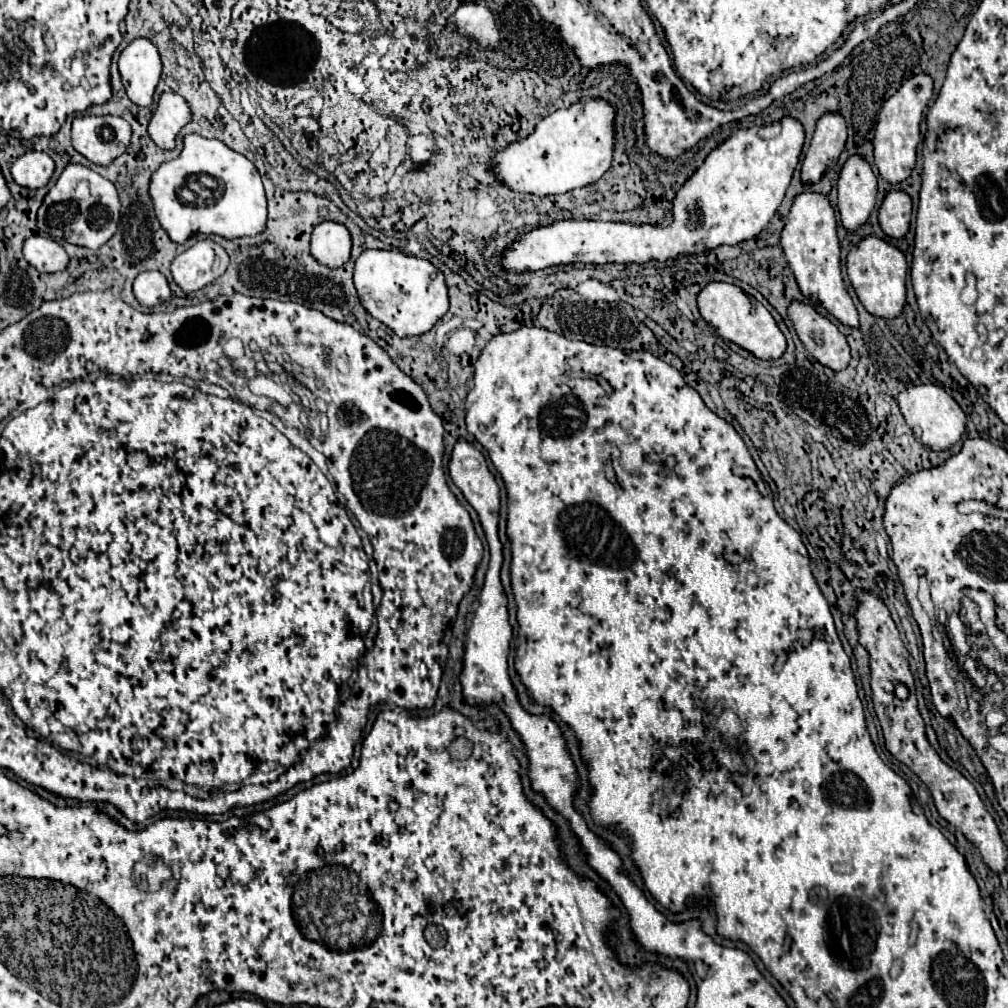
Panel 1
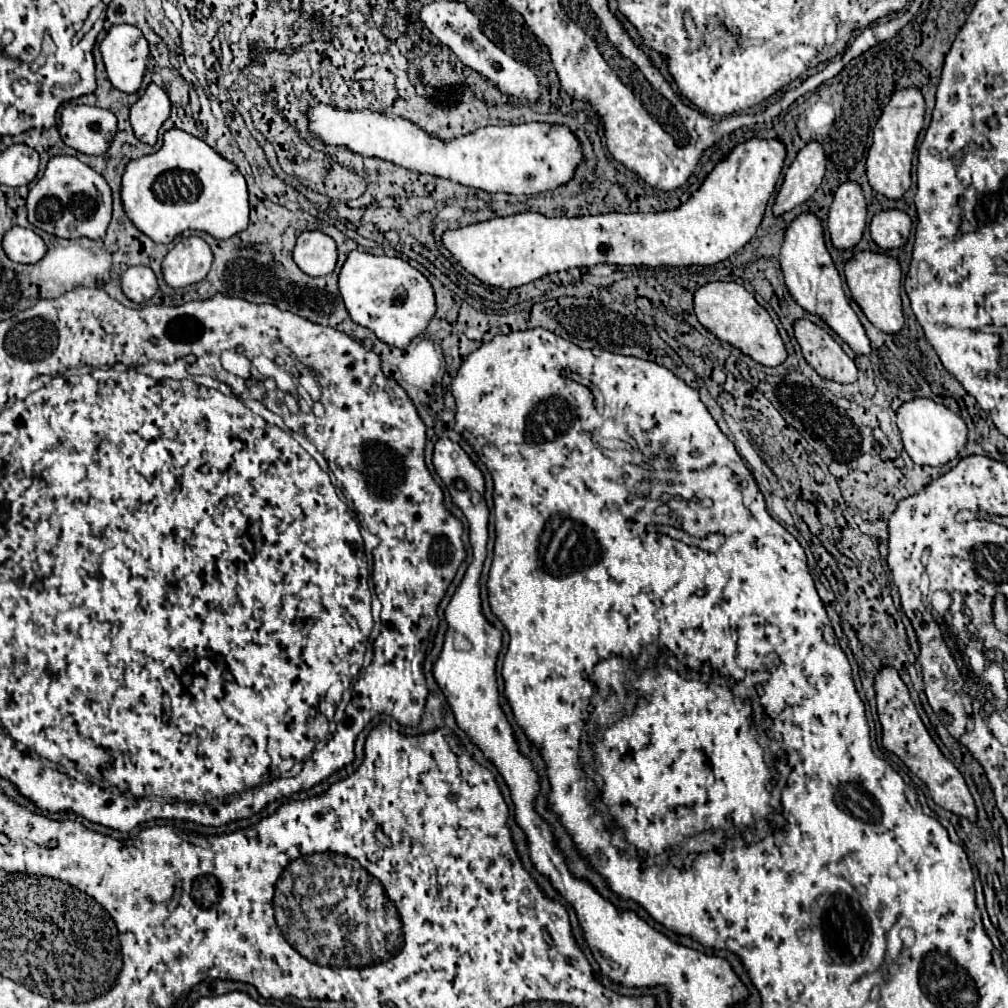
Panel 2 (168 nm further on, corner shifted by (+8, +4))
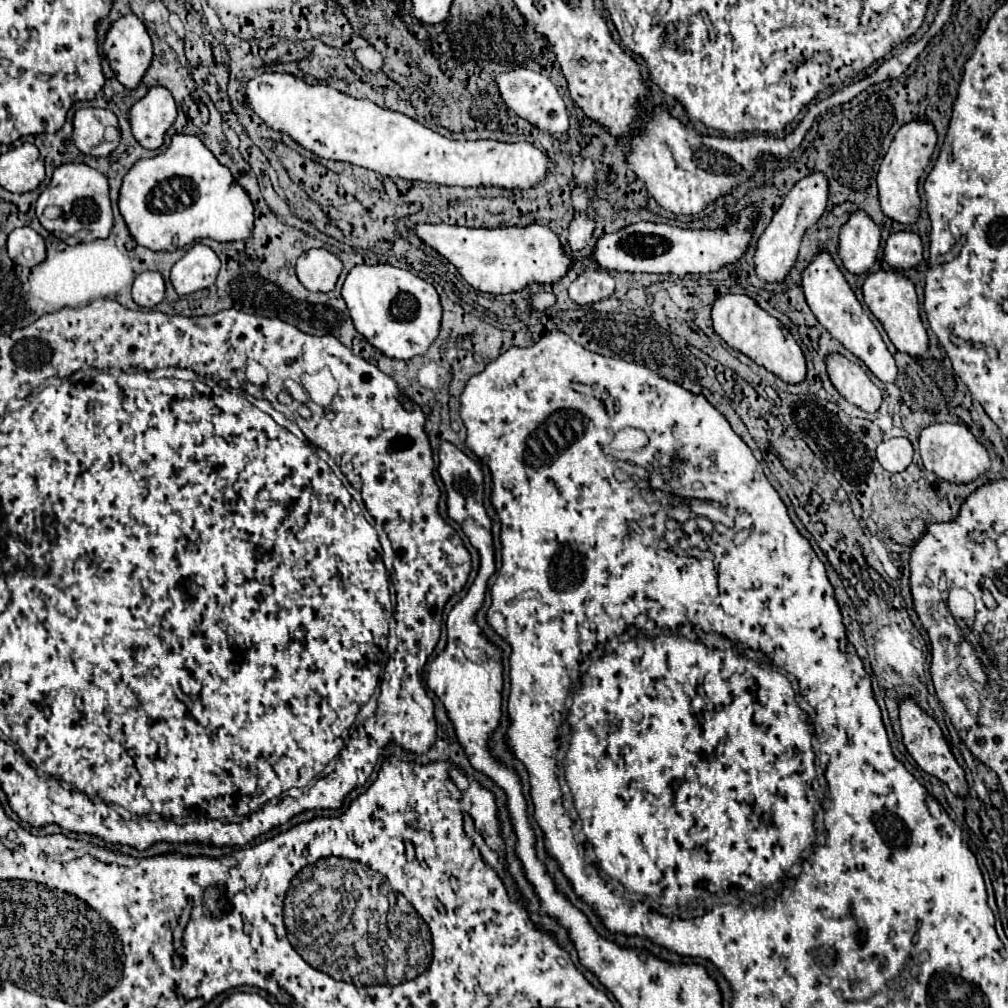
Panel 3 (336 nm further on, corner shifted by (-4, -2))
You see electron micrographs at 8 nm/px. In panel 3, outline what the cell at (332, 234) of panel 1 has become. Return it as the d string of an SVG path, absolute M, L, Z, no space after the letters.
M310 249L298 257L298 281L312 293L328 293L334 289L342 263L326 249Z

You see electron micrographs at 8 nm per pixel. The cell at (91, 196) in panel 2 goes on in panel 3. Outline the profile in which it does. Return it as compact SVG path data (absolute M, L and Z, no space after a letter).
M66 163L56 167L50 185L36 199L36 217L46 231L66 245L106 239L114 225L108 179L84 163Z

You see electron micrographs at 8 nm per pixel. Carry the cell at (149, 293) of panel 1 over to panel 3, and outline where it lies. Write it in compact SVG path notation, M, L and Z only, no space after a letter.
M144 271L134 279L132 299L146 309L152 309L164 299L164 279L158 271Z

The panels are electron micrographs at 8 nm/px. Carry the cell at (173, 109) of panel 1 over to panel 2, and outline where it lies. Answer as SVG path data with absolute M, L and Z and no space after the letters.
M150 83L144 95L130 109L130 123L134 135L148 145L156 145L162 123L170 117L172 103L164 89Z

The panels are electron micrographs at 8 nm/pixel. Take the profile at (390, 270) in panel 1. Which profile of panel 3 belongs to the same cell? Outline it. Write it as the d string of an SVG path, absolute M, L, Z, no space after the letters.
M392 265L354 267L346 275L346 281L342 285L342 299L346 301L346 307L350 311L350 317L352 317L356 331L386 357L410 361L416 355L424 355L428 351L428 347L432 345L432 341L438 337L440 319L442 319L442 307L440 307L438 293L430 283L422 281L420 277L412 275L406 269L398 269Z

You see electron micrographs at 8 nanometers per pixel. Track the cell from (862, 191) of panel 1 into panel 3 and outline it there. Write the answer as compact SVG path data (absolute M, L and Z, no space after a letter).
M858 211L840 231L838 255L846 271L854 275L866 273L874 263L880 249L880 227L864 213Z

